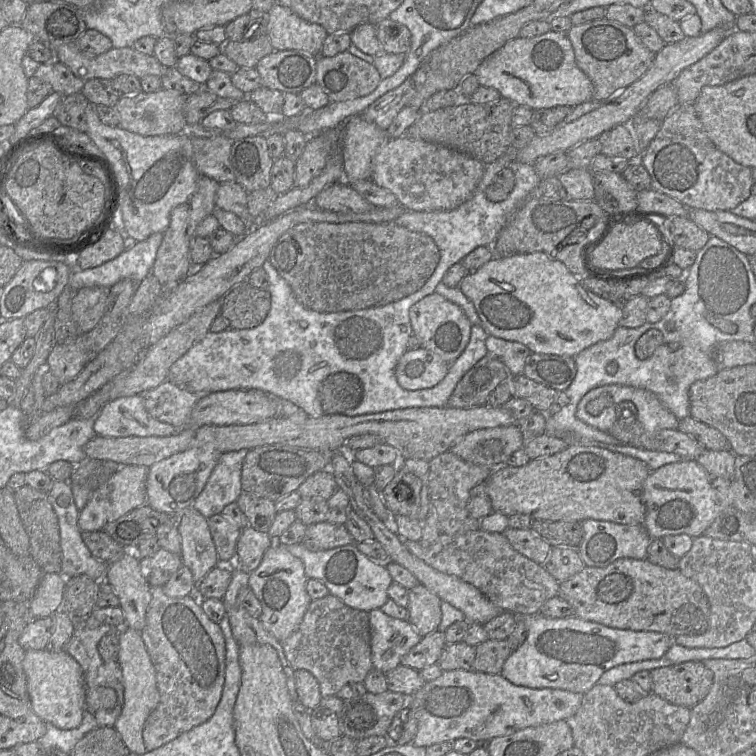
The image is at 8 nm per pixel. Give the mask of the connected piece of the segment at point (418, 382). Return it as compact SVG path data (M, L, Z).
M427 348L408 350L400 358L395 375L398 384L407 390L420 390L438 384L451 363Z

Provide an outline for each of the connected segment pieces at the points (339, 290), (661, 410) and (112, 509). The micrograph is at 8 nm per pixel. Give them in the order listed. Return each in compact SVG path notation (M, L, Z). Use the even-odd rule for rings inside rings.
M305 222L283 233L272 246L268 259L287 281L299 303L313 311L331 313L375 306L391 290L398 290L403 296L419 290L434 272L440 252L430 236L394 222Z
M618 384L604 385L588 391L577 405L576 417L591 427L608 432L618 419L618 408L619 411L626 411L621 415L623 419L627 415L627 410L633 410L635 414L637 410L637 419L647 431L678 427L679 420L655 394L645 389Z
M124 465L101 481L89 500L79 511L78 525L81 532L102 531L105 525L115 521L131 510L144 505L146 501L146 480L148 468L139 465Z

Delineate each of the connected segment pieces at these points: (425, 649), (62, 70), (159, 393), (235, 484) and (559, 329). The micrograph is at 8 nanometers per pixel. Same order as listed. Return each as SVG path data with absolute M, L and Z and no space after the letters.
M436 630L420 640L403 658L401 664L421 671L423 668L438 664L446 647L445 632Z
M57 60L40 64L34 75L49 84L52 91L61 94L62 97L82 92L85 83Z
M169 380L142 394L147 412L175 427L183 426L200 398L199 393L179 388Z
M240 449L220 456L204 489L192 506L206 519L221 514L226 505L237 502L243 492L241 472L247 453L248 449Z
M544 252L517 253L499 258L492 257L491 260L477 270L469 272L467 275L465 275L458 287L473 303L481 320L481 326L488 335L492 335L507 341L516 341L522 343L527 346L532 353L575 357L582 350L600 341L605 341L611 338L615 330L619 327L619 322L622 318L621 304L610 302L588 290L583 285L583 281L579 277L573 275L561 261L549 256Z

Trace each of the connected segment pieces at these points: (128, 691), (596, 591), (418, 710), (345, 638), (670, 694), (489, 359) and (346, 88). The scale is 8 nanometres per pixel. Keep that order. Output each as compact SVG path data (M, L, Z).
M123 626L119 630L118 663L122 670L124 682L124 705L114 728L129 751L141 755L147 752L143 740L144 724L158 706L160 694L156 681L156 670L141 634L128 626Z
M620 558L606 567L585 566L573 577L560 582L558 596L574 608L576 617L612 628L654 631L677 637L701 635L710 625L709 602L701 586L683 575L679 569L666 569L646 558Z
M473 669L444 671L439 678L430 682L425 682L423 687L415 694L406 695L406 696L413 696L413 708L415 709L416 717L418 719L418 731L412 743L418 747L428 747L430 745L444 742L444 741L455 741L459 738L469 738L474 741L491 740L498 736L505 736L508 734L512 734L526 727L534 727L542 724L549 724L559 720L566 720L567 718L569 718L570 716L576 713L576 711L578 710L582 702L583 695L584 694L575 693L568 690L557 689L557 688L529 688L525 686L519 686L511 683L508 679L503 677L501 674L488 674Z
M331 593L311 601L303 621L282 645L294 670L308 670L317 678L322 698L336 696L347 684L364 682L374 668L369 612L350 607Z
M688 661L650 671L653 693L666 701L693 708L708 695L714 674L701 661Z
M488 352L463 375L449 397L447 406L473 408L485 405L496 386L510 378L507 367L494 354Z
M348 50L332 57L318 57L316 83L326 92L330 102L353 100L372 93L382 78L377 68Z

